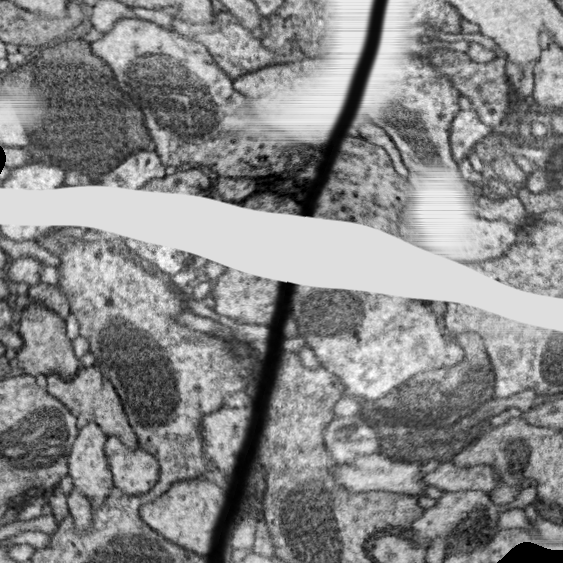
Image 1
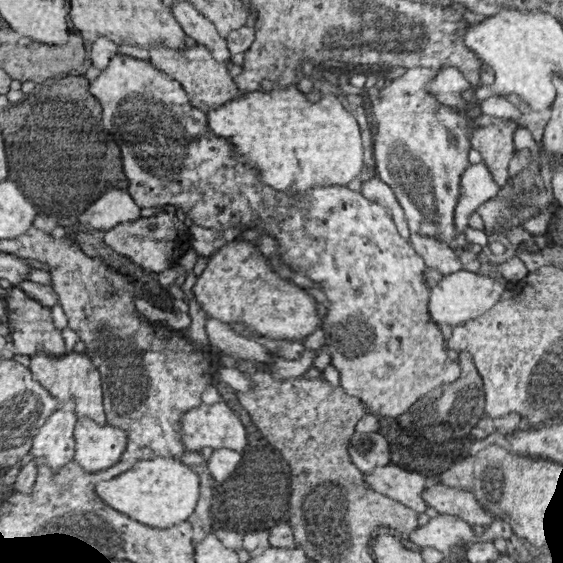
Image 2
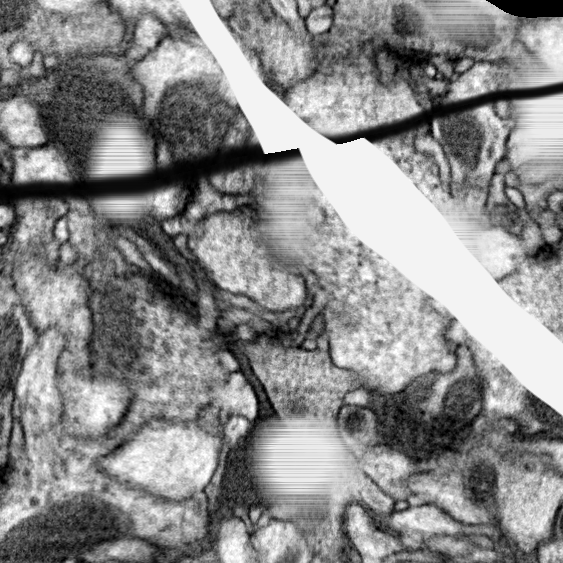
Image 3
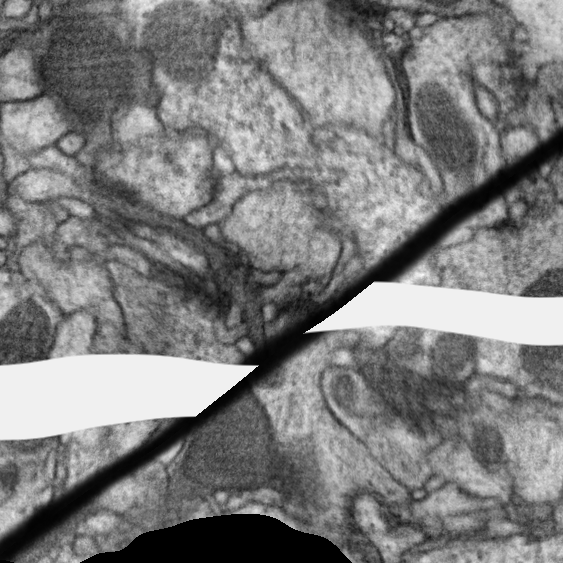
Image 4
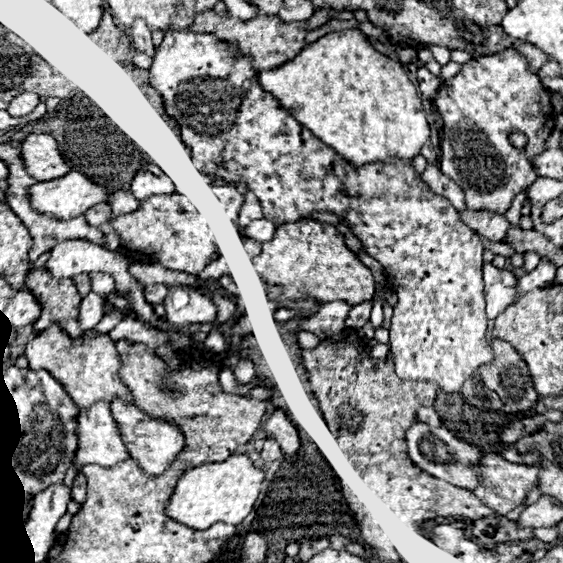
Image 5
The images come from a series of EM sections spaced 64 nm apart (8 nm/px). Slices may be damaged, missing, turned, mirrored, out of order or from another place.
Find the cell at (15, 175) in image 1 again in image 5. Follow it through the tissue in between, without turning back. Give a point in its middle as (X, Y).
(70, 196)

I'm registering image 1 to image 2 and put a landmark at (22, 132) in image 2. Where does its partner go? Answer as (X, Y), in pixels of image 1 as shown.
(32, 91)

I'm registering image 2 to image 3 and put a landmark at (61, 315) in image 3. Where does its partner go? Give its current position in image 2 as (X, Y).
(79, 382)

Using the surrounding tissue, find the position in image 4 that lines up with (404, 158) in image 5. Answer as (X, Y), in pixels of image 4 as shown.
(371, 118)

